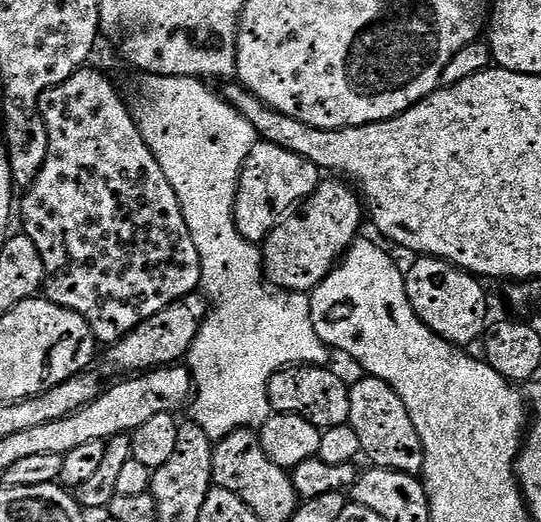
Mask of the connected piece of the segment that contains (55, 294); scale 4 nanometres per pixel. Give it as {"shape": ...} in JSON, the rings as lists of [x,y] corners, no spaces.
{"shape":[[[84,67],[65,83],[57,87],[49,87],[39,96],[39,111],[45,119],[45,127],[49,135],[49,147],[47,148],[47,158],[37,175],[37,179],[32,183],[30,189],[22,194],[23,196],[23,225],[22,232],[26,233],[33,243],[37,243],[37,251],[41,251],[41,259],[45,263],[45,275],[42,292],[48,301],[57,303],[69,311],[77,311],[91,325],[91,336],[96,342],[110,347],[115,342],[121,340],[126,333],[132,333],[145,319],[157,315],[157,311],[165,311],[177,299],[187,297],[196,292],[201,285],[201,255],[193,243],[193,235],[189,235],[189,227],[185,227],[185,215],[181,215],[181,203],[169,183],[165,179],[165,171],[161,171],[161,163],[149,151],[145,143],[143,133],[139,129],[138,120],[127,110],[127,105],[123,102],[123,97],[119,94],[119,89],[102,73],[99,69]]]}

